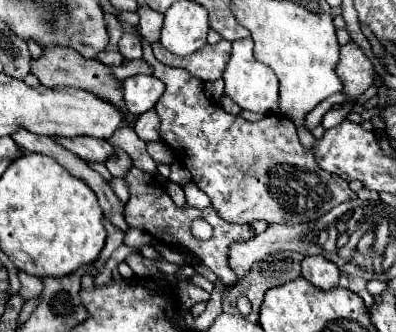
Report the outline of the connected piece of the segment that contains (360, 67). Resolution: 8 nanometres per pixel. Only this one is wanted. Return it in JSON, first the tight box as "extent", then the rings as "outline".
{"extent":[336,41,378,99],"outline":[[[352,41],[340,47],[340,63],[336,67],[336,73],[342,77],[344,95],[350,99],[362,95],[378,77],[372,59],[364,53],[362,47]]]}

